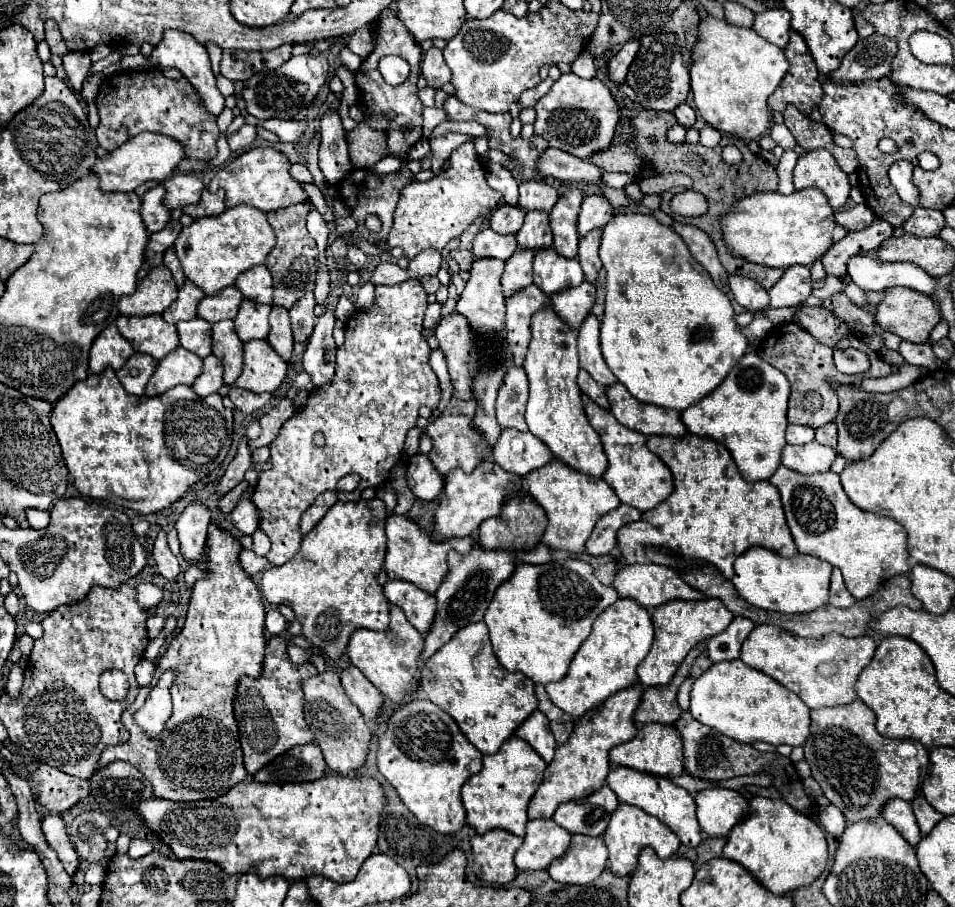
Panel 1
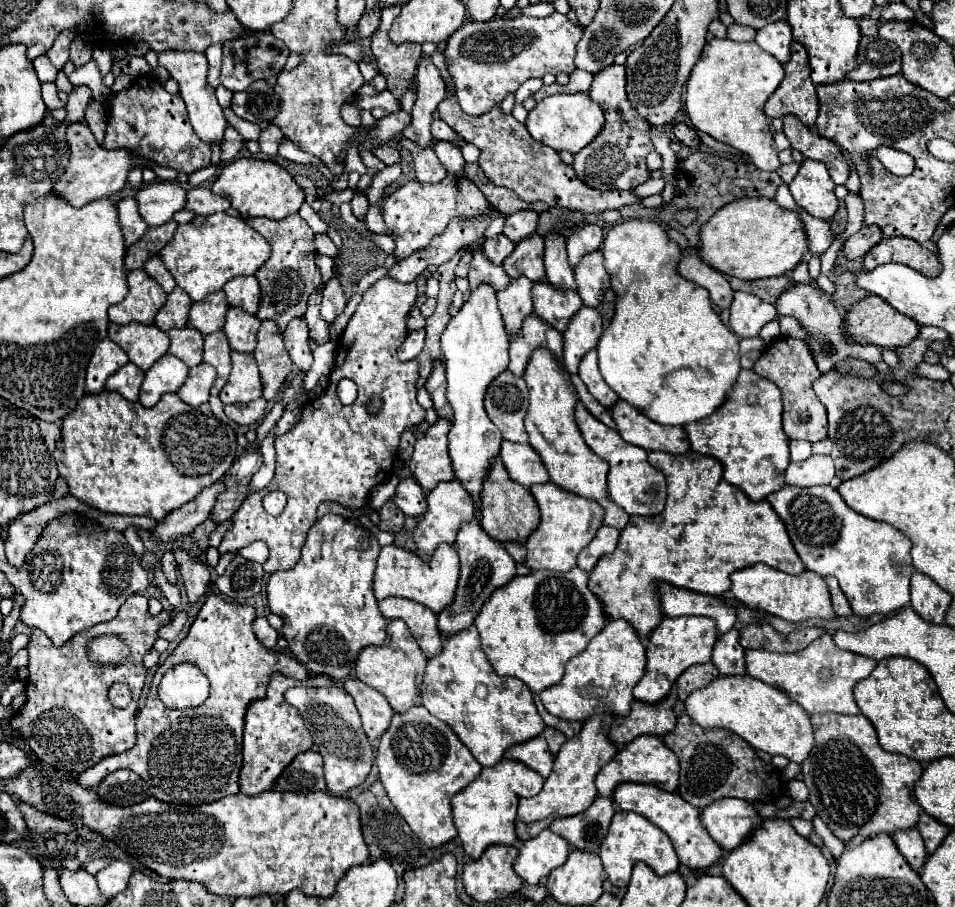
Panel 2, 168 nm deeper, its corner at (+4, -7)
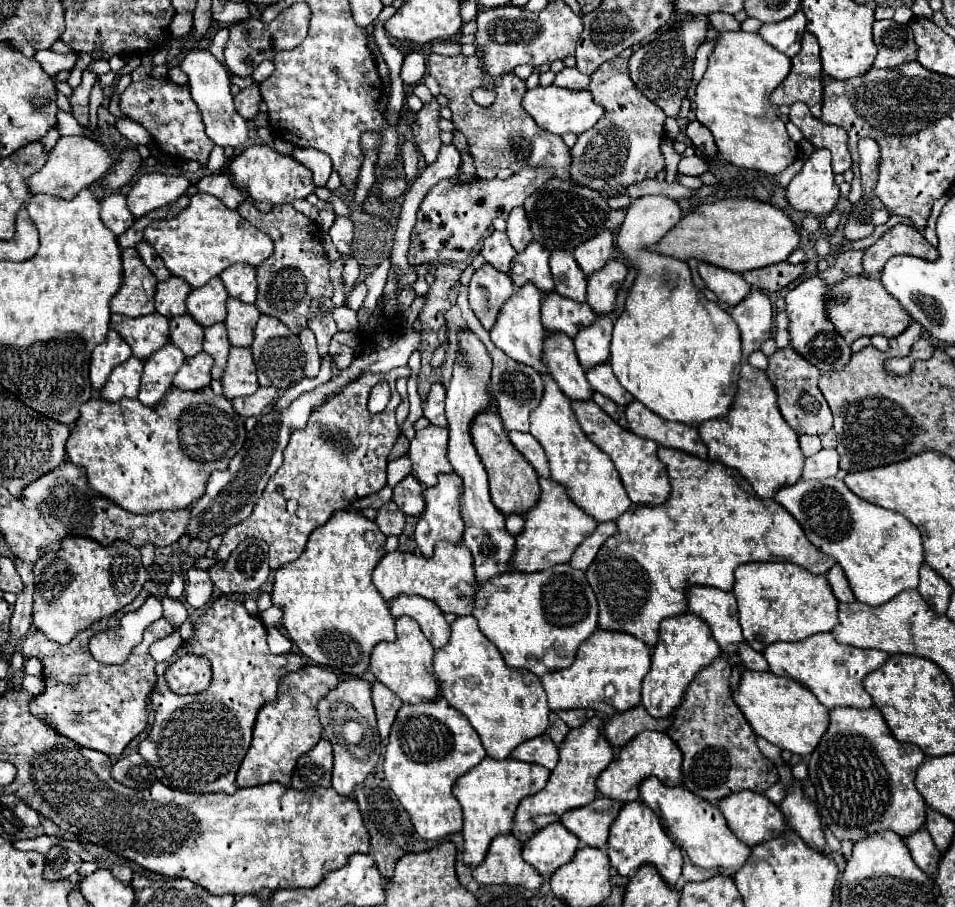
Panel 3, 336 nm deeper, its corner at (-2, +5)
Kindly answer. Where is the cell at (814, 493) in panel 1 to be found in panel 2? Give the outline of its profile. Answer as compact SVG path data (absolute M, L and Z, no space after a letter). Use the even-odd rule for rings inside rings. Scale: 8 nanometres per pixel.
M784 486L766 500L786 524L788 536L806 568L820 576L836 576L856 616L890 614L908 606L914 566L910 558L910 540L900 530L852 512L832 486Z

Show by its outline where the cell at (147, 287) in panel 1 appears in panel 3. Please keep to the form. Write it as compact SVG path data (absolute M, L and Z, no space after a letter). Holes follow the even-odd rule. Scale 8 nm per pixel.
M134 248L122 250L124 284L110 300L110 310L122 316L146 316L154 312L156 276L144 266L142 258Z

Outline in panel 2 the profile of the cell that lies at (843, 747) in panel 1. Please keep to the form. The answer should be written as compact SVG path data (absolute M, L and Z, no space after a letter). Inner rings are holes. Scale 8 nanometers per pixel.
M814 714L812 726L816 744L802 762L802 774L804 784L810 790L810 804L816 808L822 822L842 842L850 842L854 836L870 838L880 832L896 832L892 838L900 854L914 872L922 872L928 854L920 832L914 828L920 818L914 784L922 774L922 766L908 756L882 750L876 730L864 714Z

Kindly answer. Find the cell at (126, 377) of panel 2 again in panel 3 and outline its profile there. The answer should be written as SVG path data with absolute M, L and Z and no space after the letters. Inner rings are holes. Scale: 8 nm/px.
M136 356L128 358L118 368L112 370L108 382L100 390L100 396L110 402L118 402L120 398L138 398L142 370L144 370L144 362L140 358Z

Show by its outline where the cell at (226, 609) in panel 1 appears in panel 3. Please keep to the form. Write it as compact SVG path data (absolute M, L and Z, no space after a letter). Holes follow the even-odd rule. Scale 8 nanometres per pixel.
M220 596L214 600L214 604L196 620L194 636L176 650L176 654L188 654L188 652L210 658L212 666L210 688L204 692L204 700L178 700L178 696L174 696L168 684L164 684L164 670L166 666L172 664L172 660L168 658L166 662L156 664L156 674L160 676L150 696L150 706L154 710L154 726L150 728L148 736L138 742L138 754L154 766L156 778L168 788L174 788L180 792L234 794L238 790L236 774L238 774L240 762L244 760L246 750L250 748L252 726L260 706L276 698L278 680L288 672L300 670L304 666L304 658L294 652L272 656L266 644L266 628L260 622L260 618L254 618L252 614L248 614L242 602L234 602L226 596Z

